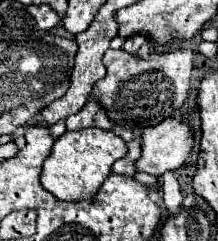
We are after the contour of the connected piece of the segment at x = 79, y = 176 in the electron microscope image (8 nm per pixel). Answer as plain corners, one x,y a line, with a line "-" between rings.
85,128
79,132
65,132
55,140
49,158
45,158
43,162
41,184
59,200
79,200
87,204
91,202
103,180
111,174
113,162
117,158
123,158
125,154
127,144
111,130

